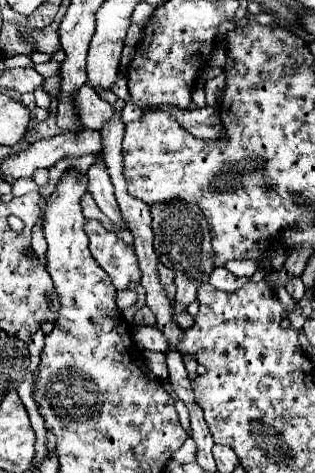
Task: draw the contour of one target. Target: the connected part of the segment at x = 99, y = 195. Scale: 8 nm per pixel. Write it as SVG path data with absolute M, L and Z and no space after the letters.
M97 158L91 164L91 168L87 170L87 178L89 178L89 192L91 192L93 200L97 202L97 206L101 208L101 212L105 216L109 216L115 224L125 226L121 220L121 210L119 210L119 204L115 200L113 184L109 180L109 172L107 172L103 158Z

